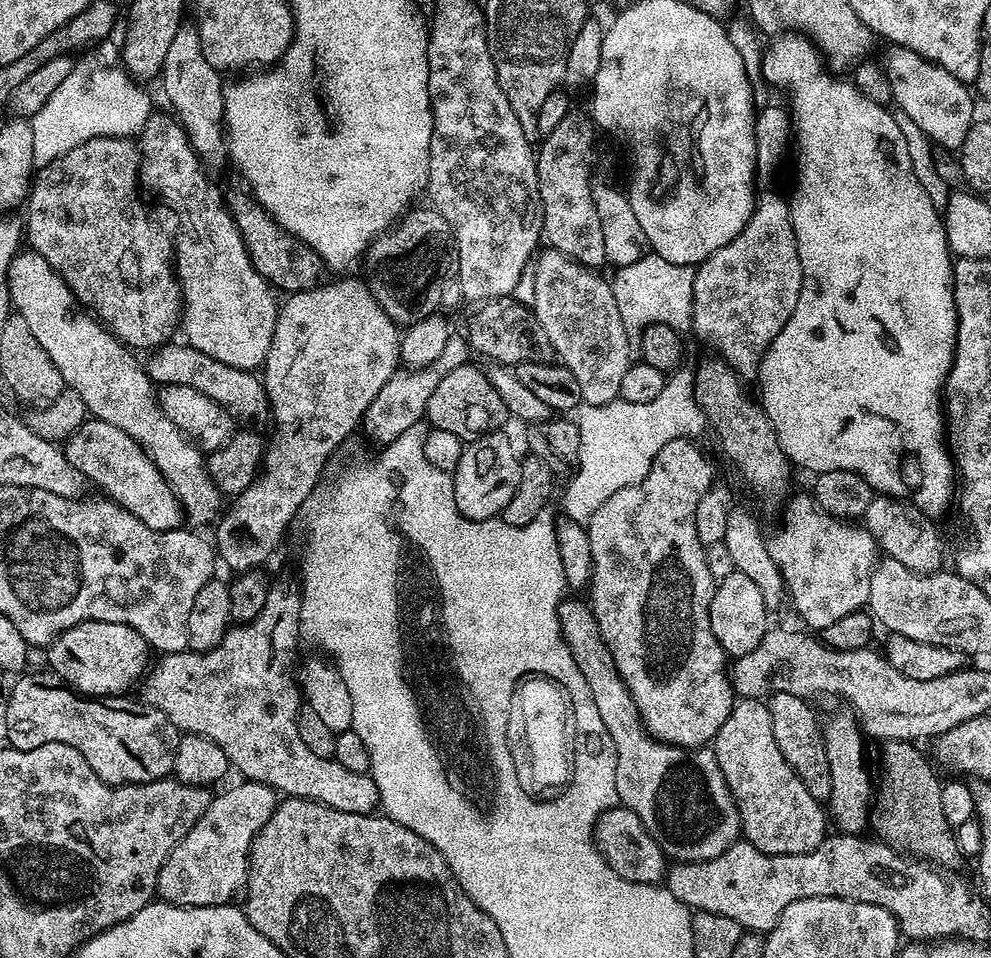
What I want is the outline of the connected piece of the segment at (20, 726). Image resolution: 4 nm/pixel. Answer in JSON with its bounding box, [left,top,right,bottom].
[2,670,182,784]

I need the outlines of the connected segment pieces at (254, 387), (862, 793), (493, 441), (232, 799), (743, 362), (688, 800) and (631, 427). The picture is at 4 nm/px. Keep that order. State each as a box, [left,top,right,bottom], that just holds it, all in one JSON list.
[[146,342,270,421],[823,715,874,834],[452,432,521,520],[156,782,278,908],[691,194,804,378],[560,599,741,864],[564,366,706,522]]

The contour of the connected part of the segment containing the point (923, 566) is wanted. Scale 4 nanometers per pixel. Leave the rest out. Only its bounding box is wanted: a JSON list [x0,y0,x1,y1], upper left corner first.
[862,495,945,576]

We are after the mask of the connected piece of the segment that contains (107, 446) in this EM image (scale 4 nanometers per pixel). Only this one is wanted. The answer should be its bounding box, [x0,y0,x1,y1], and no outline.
[63,418,185,532]

